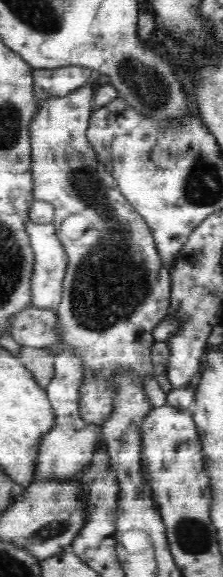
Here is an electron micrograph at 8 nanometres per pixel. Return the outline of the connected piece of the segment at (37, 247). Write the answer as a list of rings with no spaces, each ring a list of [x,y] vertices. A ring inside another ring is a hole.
[[[29,219],[25,222],[25,231],[35,257],[33,274],[31,274],[31,306],[53,309],[62,299],[62,282],[66,273],[66,250],[56,235],[57,228],[52,224],[35,224]]]

